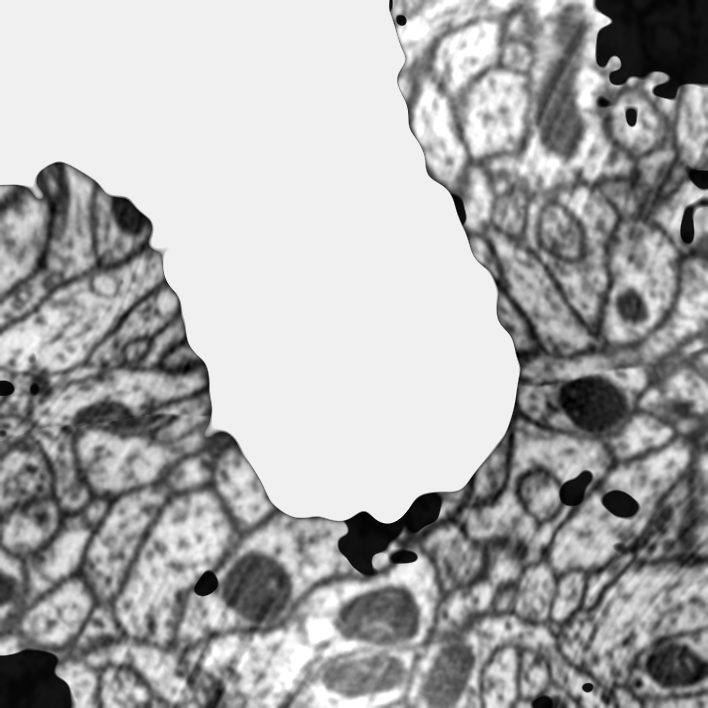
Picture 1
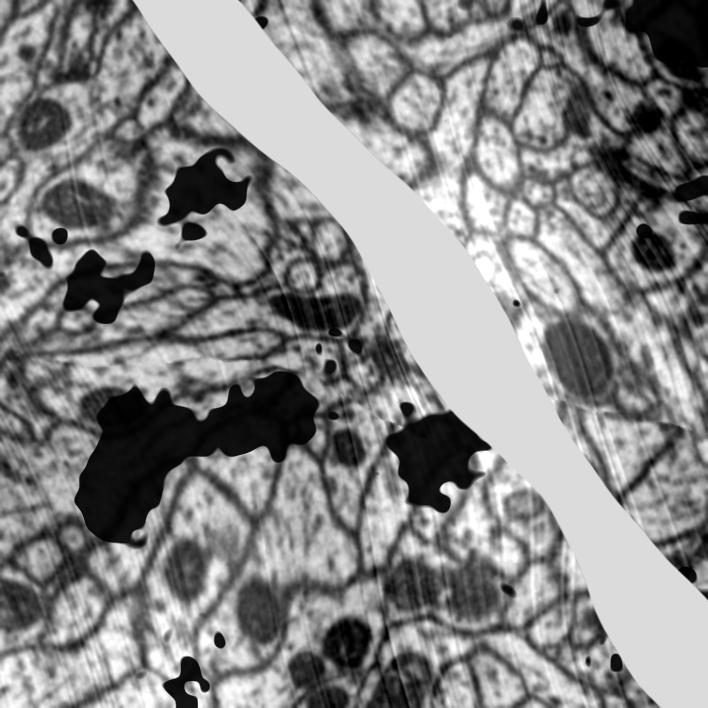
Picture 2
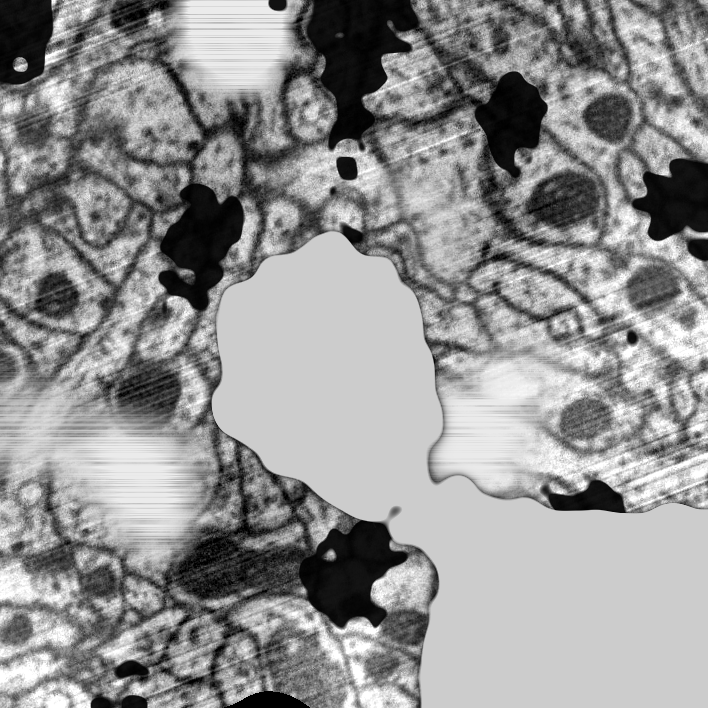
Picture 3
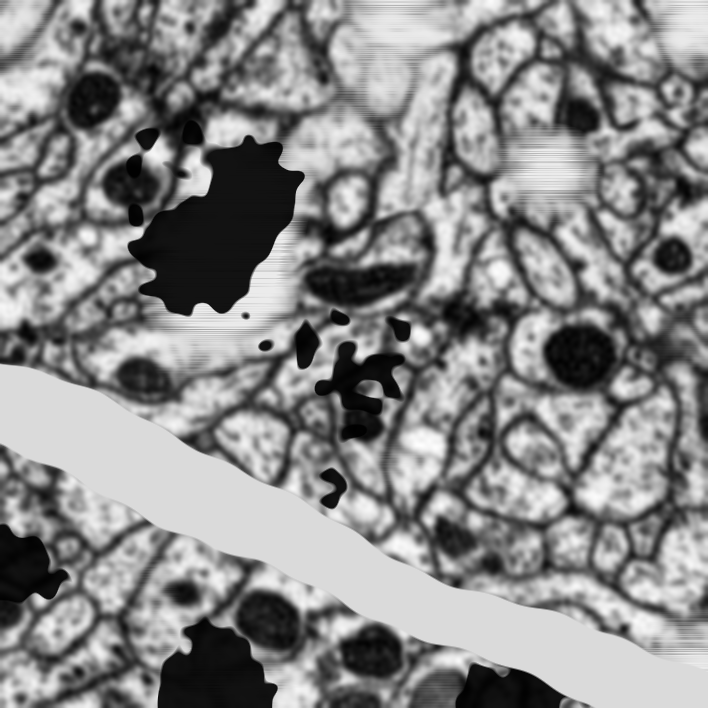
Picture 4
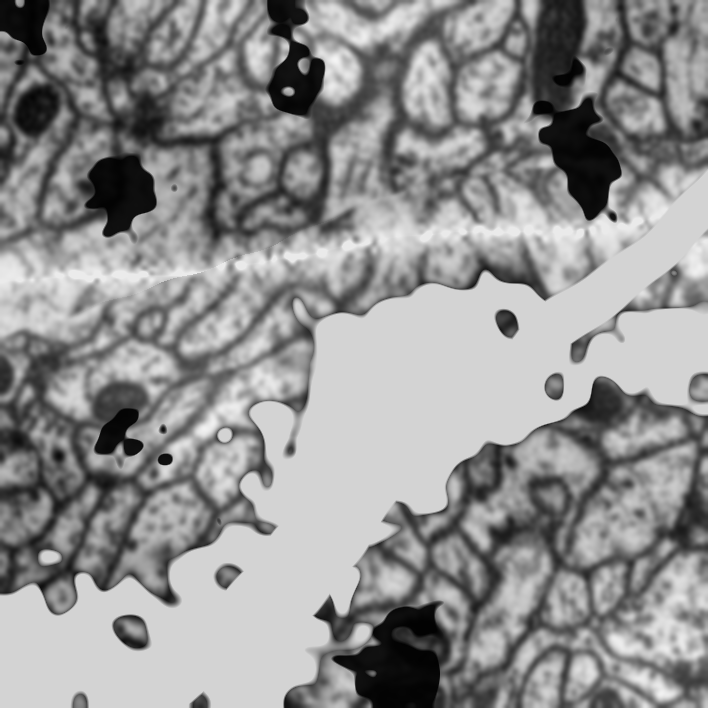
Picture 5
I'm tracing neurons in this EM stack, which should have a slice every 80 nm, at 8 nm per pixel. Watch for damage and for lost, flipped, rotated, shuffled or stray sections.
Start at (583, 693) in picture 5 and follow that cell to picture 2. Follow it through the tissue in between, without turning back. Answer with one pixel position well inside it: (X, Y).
(499, 686)

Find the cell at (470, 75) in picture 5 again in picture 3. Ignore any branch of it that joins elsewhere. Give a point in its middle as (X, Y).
(138, 97)

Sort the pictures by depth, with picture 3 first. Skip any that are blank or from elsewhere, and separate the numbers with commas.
3, 2, 4, 1, 5

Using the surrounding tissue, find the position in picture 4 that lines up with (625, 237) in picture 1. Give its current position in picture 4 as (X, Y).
(677, 194)

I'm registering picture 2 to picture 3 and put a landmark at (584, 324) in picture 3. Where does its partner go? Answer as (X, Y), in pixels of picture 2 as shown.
(54, 314)

